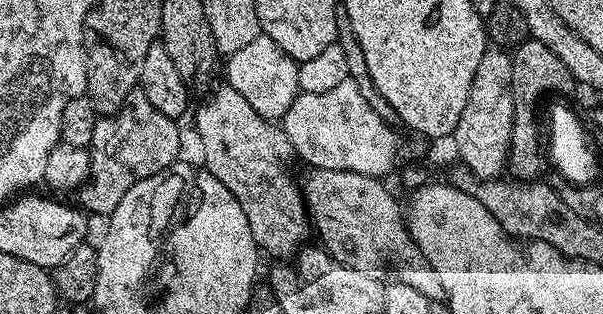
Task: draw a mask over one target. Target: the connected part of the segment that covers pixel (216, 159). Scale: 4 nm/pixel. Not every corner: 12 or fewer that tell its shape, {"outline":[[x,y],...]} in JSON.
{"outline":[[230,86],[194,114],[201,165],[236,196],[259,251],[312,230],[281,125]]}

